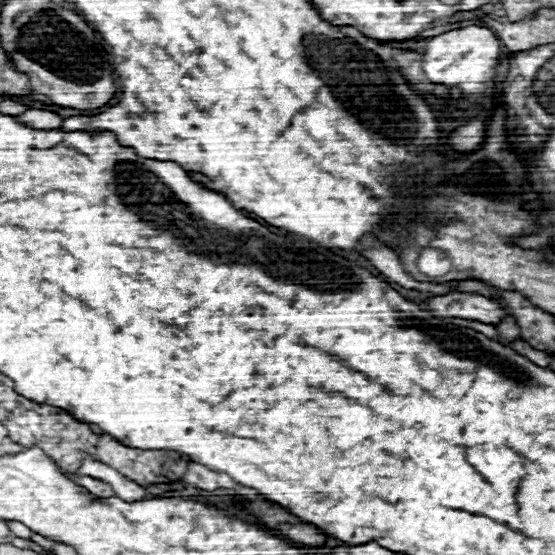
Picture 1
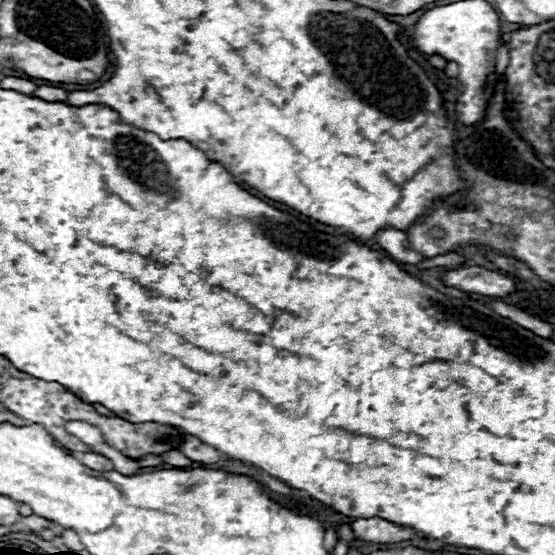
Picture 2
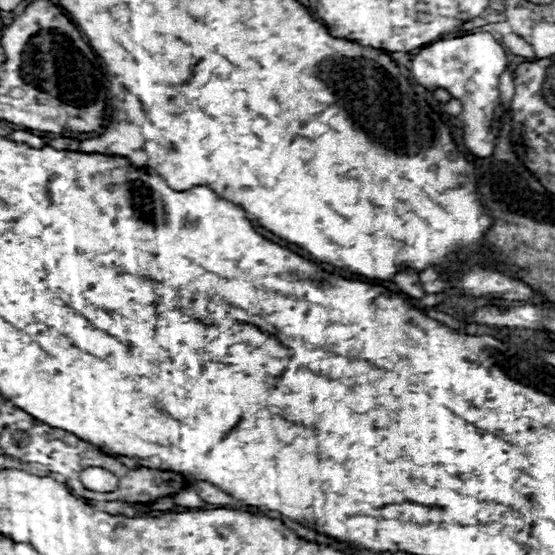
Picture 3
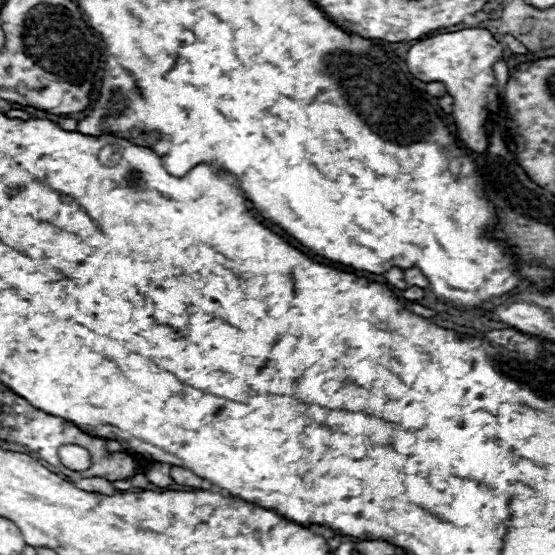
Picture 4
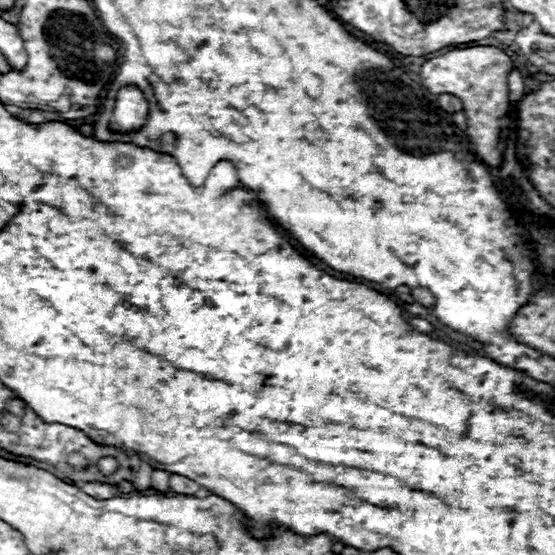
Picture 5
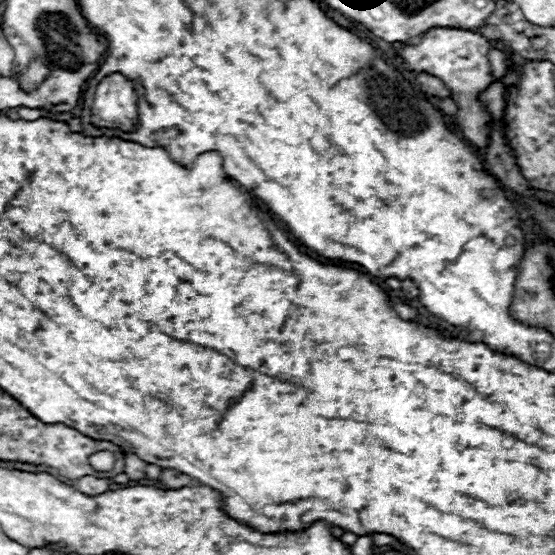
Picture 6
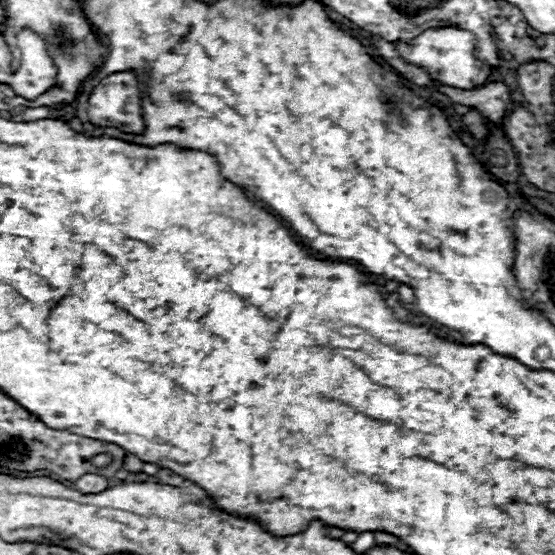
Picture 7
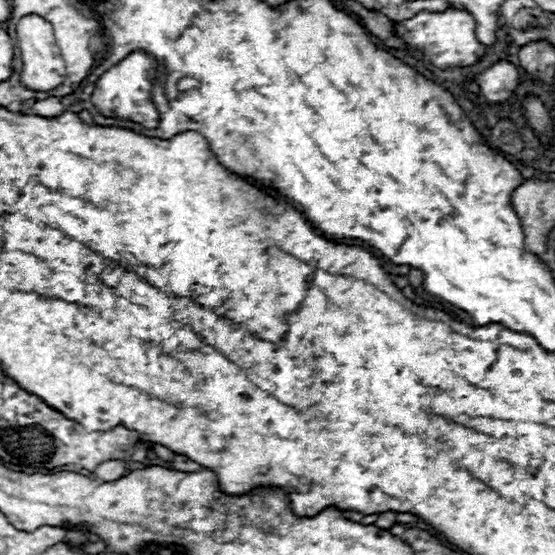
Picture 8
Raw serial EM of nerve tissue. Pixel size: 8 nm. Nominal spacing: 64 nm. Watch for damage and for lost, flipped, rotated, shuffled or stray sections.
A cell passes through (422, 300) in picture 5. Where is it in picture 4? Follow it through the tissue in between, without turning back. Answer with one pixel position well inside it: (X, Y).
(414, 277)

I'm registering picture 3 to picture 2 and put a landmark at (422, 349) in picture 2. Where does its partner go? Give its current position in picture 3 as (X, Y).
(438, 384)

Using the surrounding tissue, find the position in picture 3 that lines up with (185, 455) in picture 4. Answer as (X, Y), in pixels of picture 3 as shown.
(206, 473)

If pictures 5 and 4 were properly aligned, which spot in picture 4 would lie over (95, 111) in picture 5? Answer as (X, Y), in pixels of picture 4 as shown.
(81, 106)

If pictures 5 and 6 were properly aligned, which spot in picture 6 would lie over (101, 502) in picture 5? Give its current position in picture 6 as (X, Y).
(98, 497)

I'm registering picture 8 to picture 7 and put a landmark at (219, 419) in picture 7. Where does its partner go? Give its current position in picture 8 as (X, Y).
(236, 405)

